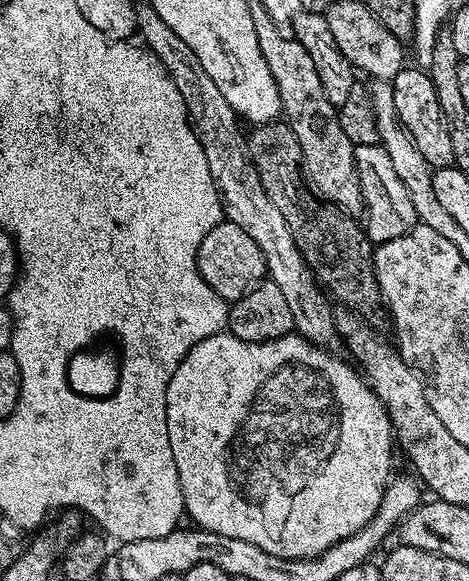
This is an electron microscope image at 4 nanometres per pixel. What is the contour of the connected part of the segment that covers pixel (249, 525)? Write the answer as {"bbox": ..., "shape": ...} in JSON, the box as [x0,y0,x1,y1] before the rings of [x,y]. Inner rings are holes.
{"bbox":[166,331,392,557],"shape":[[[228,331],[211,333],[208,339],[196,343],[192,347],[192,351],[188,351],[188,355],[184,355],[180,367],[176,367],[176,371],[168,383],[168,391],[166,392],[166,422],[168,423],[168,443],[172,447],[172,459],[176,459],[176,471],[180,475],[184,513],[187,518],[191,517],[194,520],[191,522],[197,528],[207,529],[220,535],[232,535],[232,539],[244,539],[244,543],[256,543],[256,547],[260,547],[272,555],[280,555],[281,557],[315,557],[324,551],[328,551],[328,547],[332,547],[336,543],[340,543],[342,539],[348,539],[350,535],[356,531],[360,531],[376,515],[382,499],[382,490],[392,477],[392,472],[390,473],[390,445],[392,449],[390,416],[387,415],[386,408],[380,403],[377,395],[370,390],[369,385],[359,375],[359,372],[352,365],[351,367],[345,365],[338,358],[340,357],[336,356],[333,352],[329,352],[325,348],[314,344],[314,342],[306,340],[302,336],[299,336],[297,332],[289,333],[288,336],[281,337],[275,341],[261,341],[260,343],[241,341],[233,337]]]}

